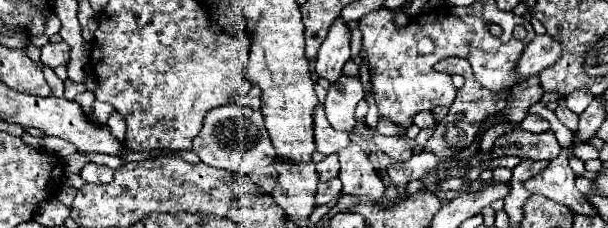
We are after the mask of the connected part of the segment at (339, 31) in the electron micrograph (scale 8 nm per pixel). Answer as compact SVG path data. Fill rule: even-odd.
M338 18L318 50L316 74L334 84L342 76L342 66L348 60L350 60L350 34L344 20Z

